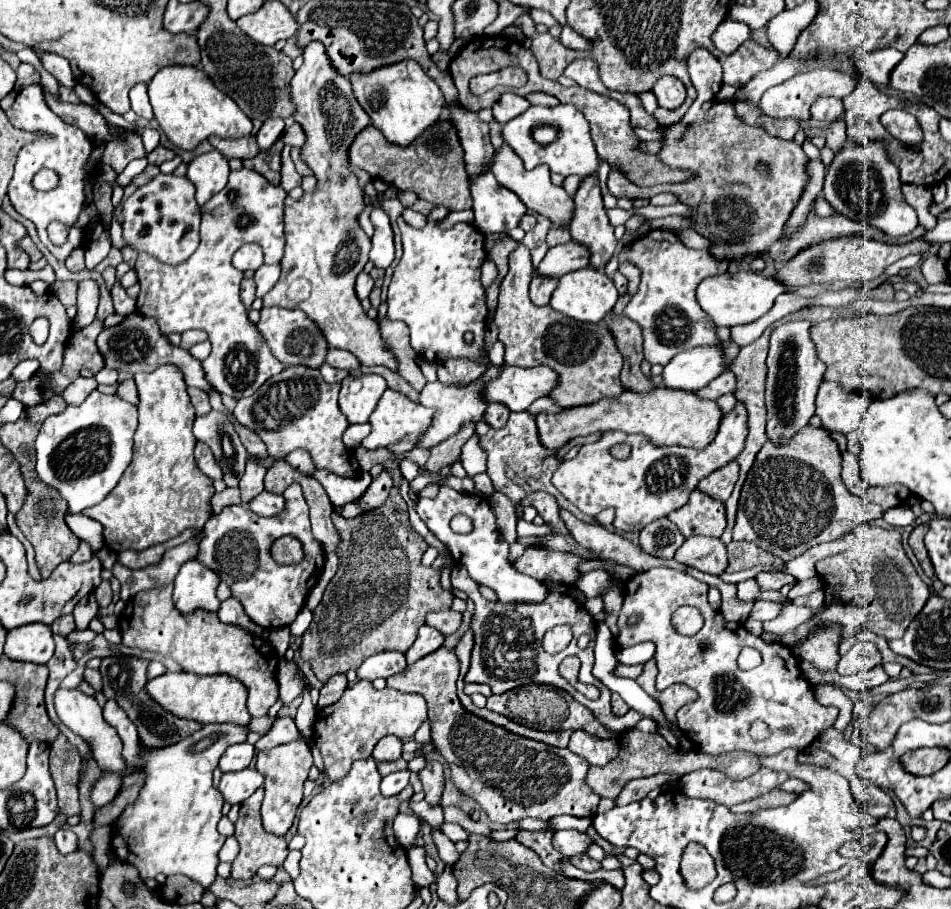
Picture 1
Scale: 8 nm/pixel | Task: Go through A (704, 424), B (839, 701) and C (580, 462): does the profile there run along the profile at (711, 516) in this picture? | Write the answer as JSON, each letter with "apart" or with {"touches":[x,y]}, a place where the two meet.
{"A":"apart","B":"apart","C":{"touches":[683,505]}}

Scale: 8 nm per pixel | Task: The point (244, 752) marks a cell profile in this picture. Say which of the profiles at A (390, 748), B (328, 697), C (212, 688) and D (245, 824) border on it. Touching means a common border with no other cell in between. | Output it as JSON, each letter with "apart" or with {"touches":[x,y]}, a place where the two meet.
{"A":"apart","B":"apart","C":"apart","D":"apart"}

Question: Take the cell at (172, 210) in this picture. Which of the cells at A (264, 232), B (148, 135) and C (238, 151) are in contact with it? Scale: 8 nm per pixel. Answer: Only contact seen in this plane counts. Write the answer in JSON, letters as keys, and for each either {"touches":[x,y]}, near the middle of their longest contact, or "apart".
{"A":{"touches":[188,257]},"B":"apart","C":"apart"}

